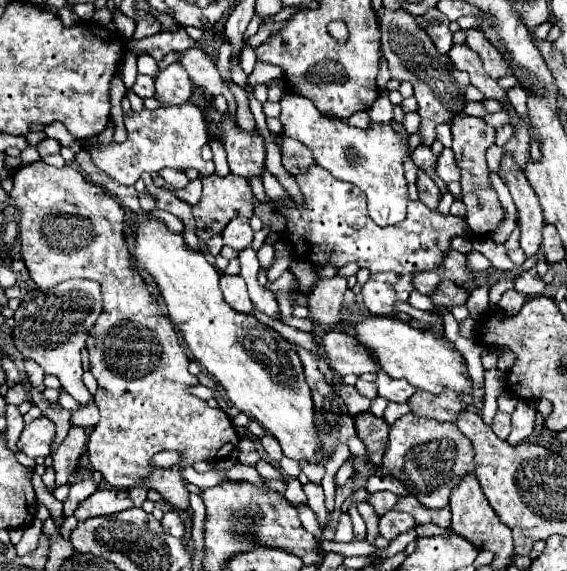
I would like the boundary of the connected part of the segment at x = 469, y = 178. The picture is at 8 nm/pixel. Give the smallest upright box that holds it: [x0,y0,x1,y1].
[451,114,505,236]

